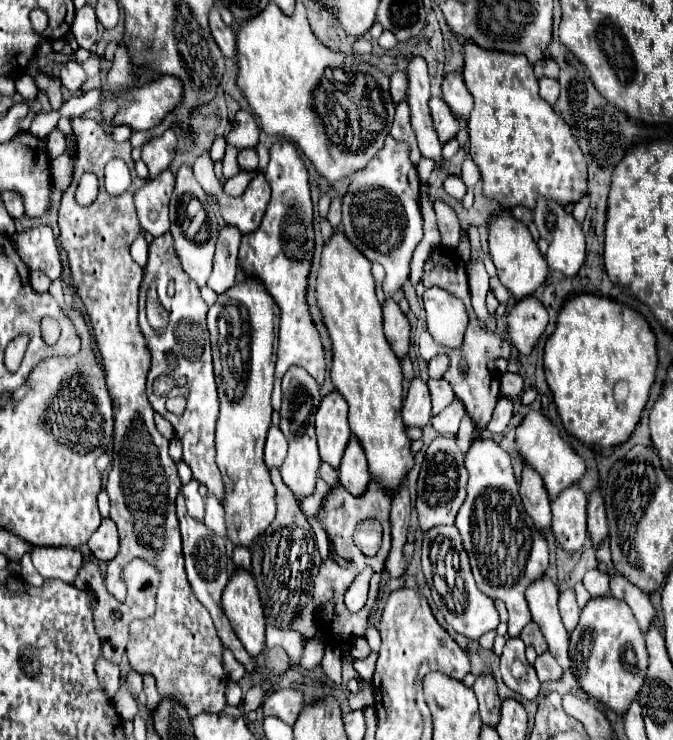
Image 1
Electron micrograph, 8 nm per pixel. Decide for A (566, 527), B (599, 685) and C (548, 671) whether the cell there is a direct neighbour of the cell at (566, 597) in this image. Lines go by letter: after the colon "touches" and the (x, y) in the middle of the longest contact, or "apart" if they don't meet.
A: apart
B: touches (578, 621)
C: apart

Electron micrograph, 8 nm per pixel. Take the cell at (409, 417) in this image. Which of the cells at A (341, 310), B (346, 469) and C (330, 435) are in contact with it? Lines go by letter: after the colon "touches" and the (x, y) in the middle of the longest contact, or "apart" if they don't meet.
A: touches (401, 415)
B: apart
C: apart

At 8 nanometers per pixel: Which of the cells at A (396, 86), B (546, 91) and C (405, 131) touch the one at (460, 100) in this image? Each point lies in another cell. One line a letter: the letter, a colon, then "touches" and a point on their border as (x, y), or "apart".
A: apart
B: apart
C: apart

